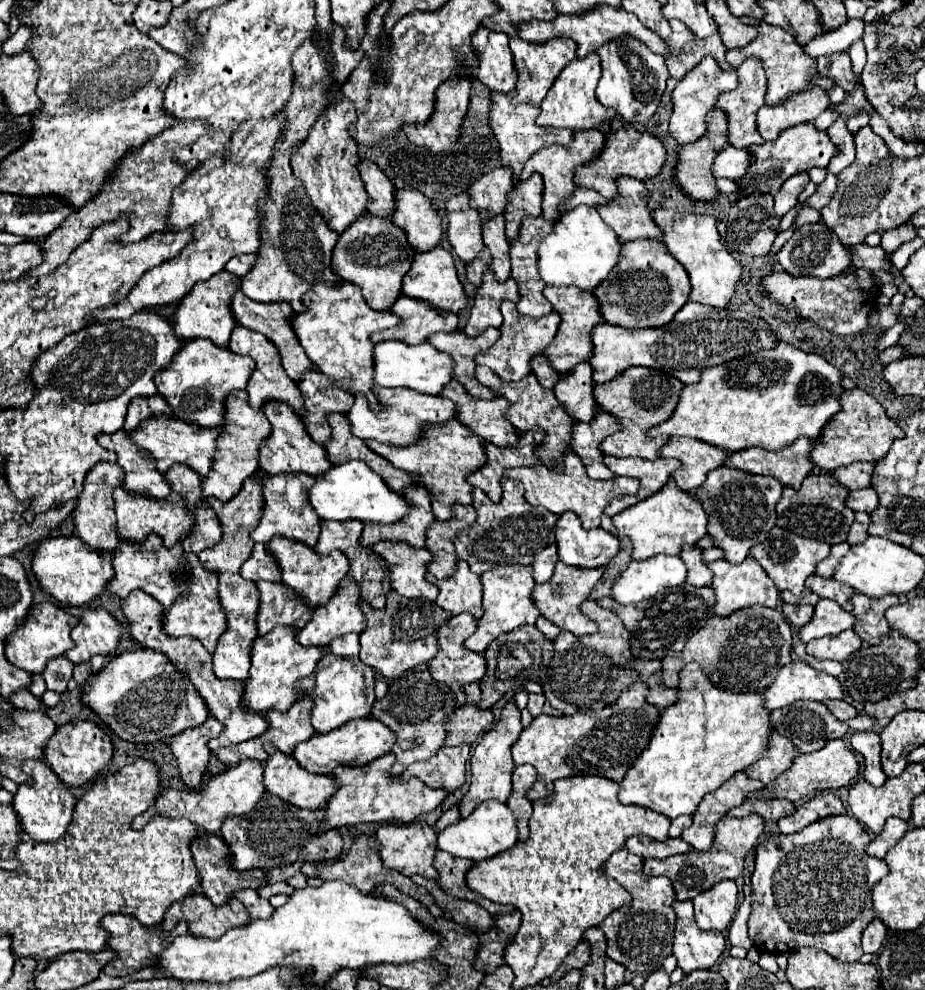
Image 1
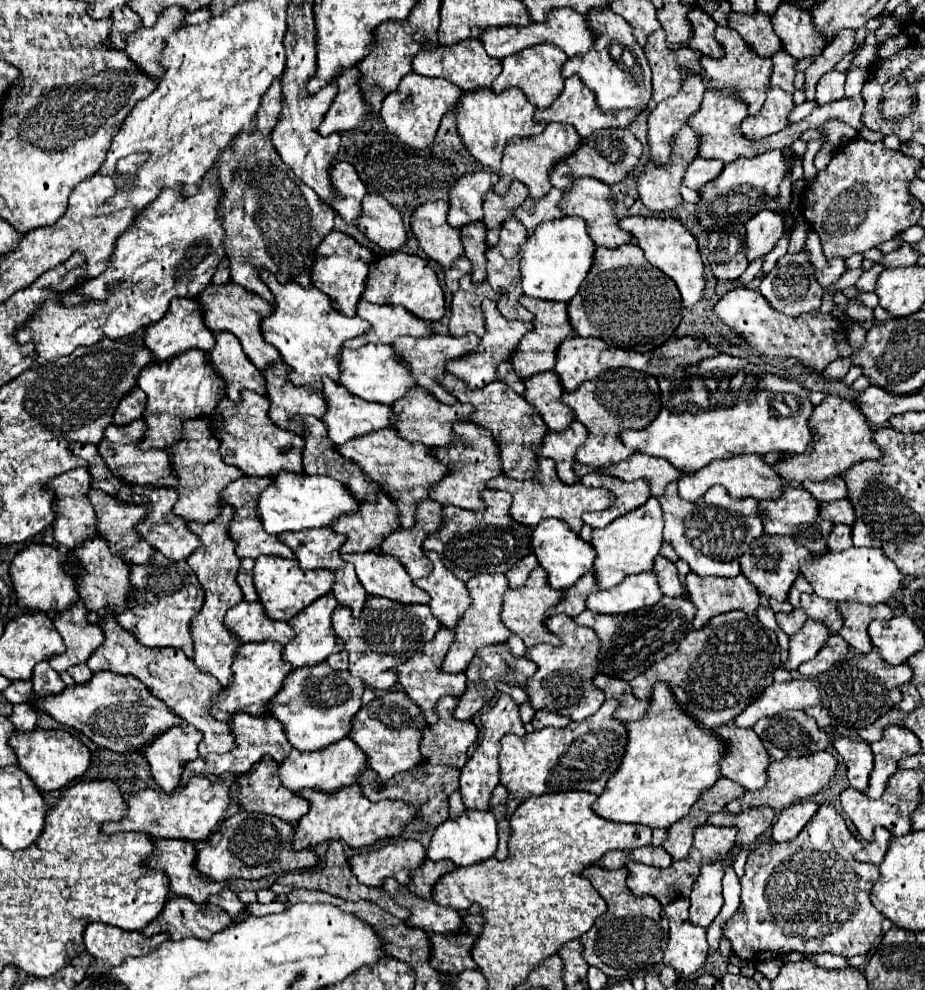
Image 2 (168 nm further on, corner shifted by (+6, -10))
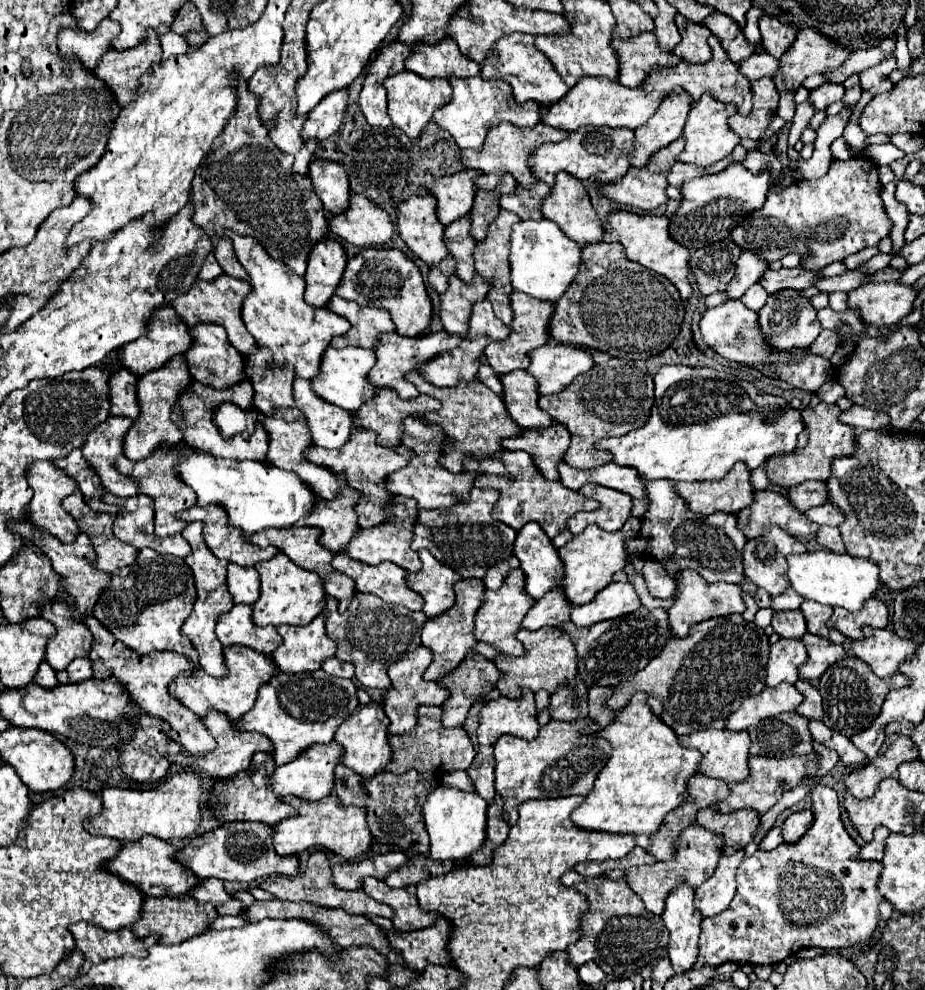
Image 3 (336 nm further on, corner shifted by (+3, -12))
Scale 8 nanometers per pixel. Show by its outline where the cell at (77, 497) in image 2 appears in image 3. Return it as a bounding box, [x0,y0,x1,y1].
[27,462,79,544]

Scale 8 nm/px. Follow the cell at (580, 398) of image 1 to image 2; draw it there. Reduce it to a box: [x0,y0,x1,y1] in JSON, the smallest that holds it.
[524,372,574,430]

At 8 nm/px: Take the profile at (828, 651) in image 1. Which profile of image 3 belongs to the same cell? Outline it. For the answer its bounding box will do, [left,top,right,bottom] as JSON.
[799,634,845,680]

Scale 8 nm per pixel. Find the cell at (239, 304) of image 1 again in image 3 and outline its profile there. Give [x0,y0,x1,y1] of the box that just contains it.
[173,274,257,354]

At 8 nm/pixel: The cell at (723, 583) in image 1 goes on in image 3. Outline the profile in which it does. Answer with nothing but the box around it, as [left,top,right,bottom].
[667,570,745,638]

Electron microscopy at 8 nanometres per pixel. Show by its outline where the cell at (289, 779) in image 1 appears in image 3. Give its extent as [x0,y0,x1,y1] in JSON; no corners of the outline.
[207,752,295,826]

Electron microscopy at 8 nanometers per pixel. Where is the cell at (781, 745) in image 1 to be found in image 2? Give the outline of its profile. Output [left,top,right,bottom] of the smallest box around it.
[714,724,770,790]

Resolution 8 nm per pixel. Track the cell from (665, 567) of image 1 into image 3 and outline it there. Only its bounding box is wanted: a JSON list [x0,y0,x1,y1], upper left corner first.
[571,582,641,628]

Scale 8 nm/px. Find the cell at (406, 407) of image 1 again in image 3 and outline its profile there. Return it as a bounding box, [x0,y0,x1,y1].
[293,376,355,448]

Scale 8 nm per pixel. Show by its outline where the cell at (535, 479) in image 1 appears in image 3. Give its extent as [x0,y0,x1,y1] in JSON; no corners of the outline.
[475,452,595,538]

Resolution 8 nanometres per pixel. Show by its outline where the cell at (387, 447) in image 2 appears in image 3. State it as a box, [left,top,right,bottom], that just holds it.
[305,428,413,528]

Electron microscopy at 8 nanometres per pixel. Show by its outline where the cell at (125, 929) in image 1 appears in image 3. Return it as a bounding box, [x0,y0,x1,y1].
[69,922,159,964]

